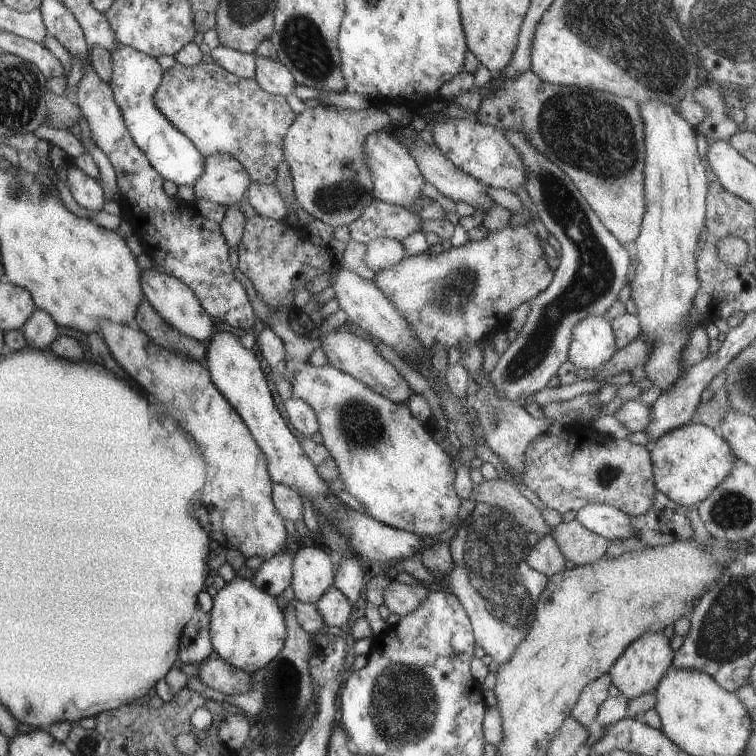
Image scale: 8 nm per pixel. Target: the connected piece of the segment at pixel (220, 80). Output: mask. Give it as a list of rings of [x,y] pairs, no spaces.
[[[176,63],[166,69],[162,77],[162,84],[154,93],[154,100],[158,110],[180,131],[185,134],[203,157],[213,154],[227,154],[234,156],[250,175],[252,182],[272,184],[277,177],[278,166],[284,157],[284,137],[295,119],[295,112],[286,102],[284,96],[268,94],[260,88],[255,78],[242,78],[232,74],[214,63],[214,78],[212,72],[206,70],[210,66],[198,68],[198,78],[188,76],[188,67]]]

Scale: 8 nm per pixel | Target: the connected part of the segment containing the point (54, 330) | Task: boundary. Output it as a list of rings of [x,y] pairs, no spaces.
[[[36,308],[30,314],[30,318],[26,320],[21,331],[24,333],[27,344],[36,350],[49,348],[54,338],[59,336],[58,325],[52,320],[52,316],[44,312],[42,308]]]

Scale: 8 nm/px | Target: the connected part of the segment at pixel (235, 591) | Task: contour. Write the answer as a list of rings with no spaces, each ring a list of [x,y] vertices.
[[[235,577],[226,583],[213,598],[209,632],[215,656],[223,658],[230,666],[234,666],[242,672],[253,674],[256,670],[267,666],[282,650],[282,647],[286,644],[288,626],[286,626],[284,610],[279,608],[276,597],[270,596],[265,589],[256,586],[252,579]]]

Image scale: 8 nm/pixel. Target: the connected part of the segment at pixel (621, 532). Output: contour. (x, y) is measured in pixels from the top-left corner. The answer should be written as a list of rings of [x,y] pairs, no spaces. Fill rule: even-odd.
[[[586,504],[576,511],[575,518],[584,528],[607,538],[609,542],[634,536],[630,515],[608,504]]]

